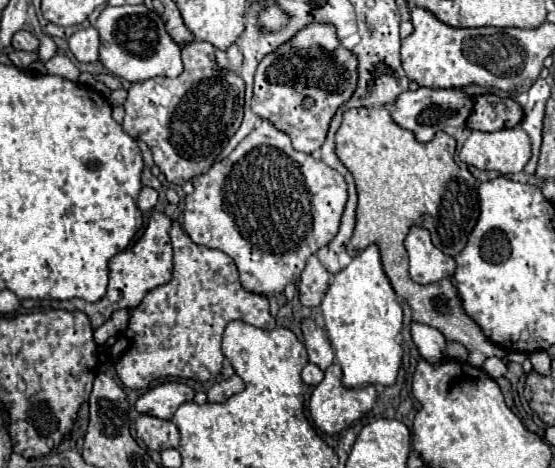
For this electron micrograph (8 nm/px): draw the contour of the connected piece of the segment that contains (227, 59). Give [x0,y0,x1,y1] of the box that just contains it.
[215,44,243,72]

